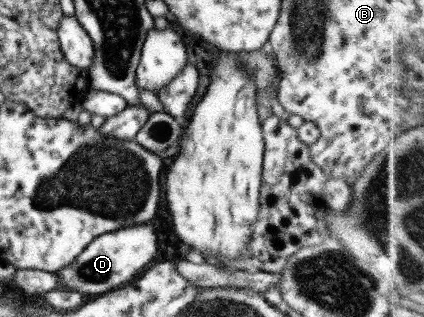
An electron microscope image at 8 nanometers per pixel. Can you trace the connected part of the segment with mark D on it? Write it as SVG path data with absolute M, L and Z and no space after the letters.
M150 221L150 223L123 227L96 237L77 255L73 263L56 271L56 276L60 279L63 288L99 295L117 290L117 287L121 287L123 283L137 277L137 273L153 261L155 255L157 255L157 235Z

